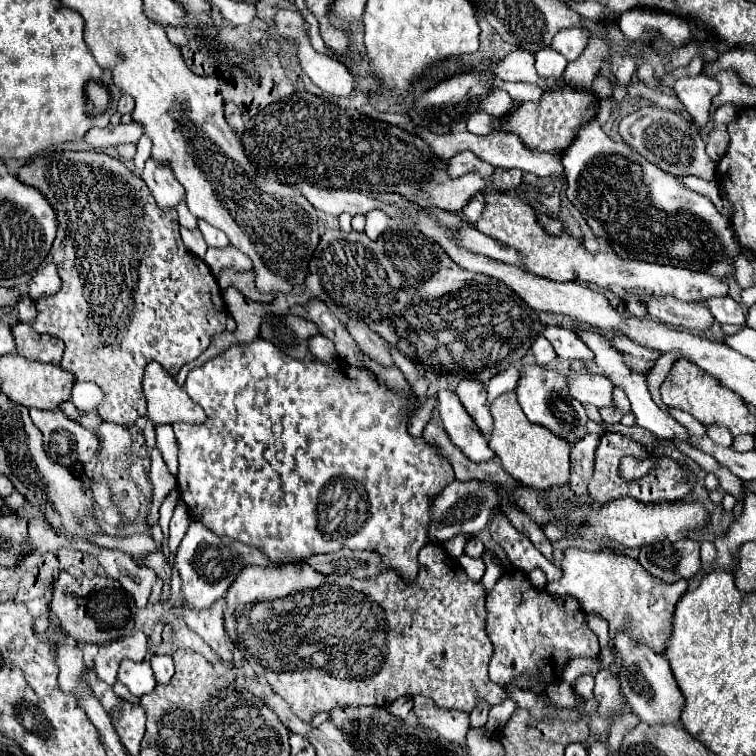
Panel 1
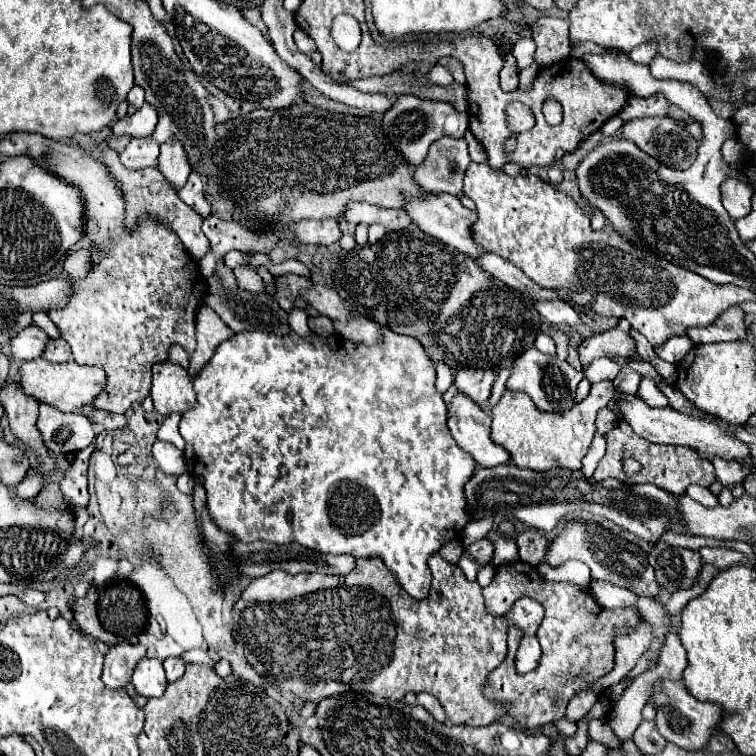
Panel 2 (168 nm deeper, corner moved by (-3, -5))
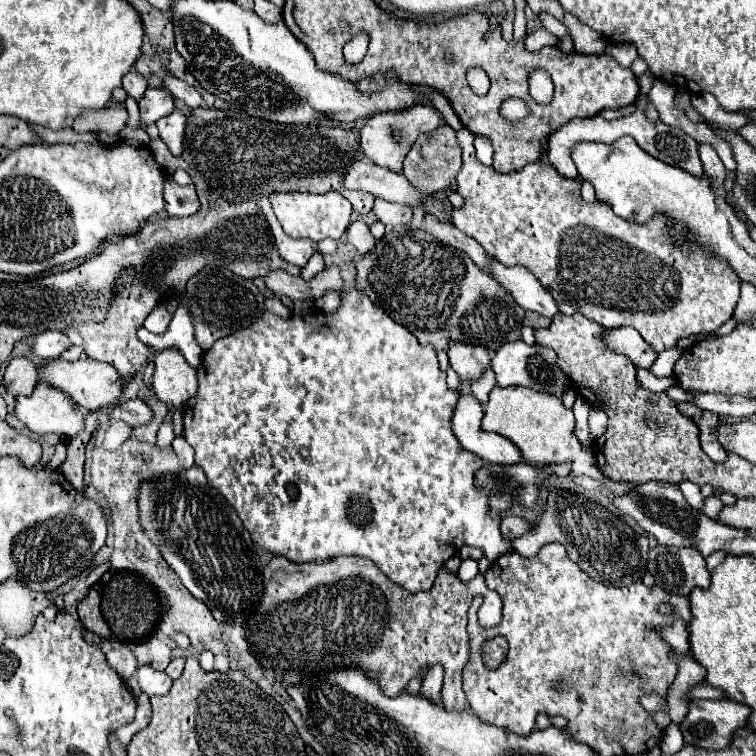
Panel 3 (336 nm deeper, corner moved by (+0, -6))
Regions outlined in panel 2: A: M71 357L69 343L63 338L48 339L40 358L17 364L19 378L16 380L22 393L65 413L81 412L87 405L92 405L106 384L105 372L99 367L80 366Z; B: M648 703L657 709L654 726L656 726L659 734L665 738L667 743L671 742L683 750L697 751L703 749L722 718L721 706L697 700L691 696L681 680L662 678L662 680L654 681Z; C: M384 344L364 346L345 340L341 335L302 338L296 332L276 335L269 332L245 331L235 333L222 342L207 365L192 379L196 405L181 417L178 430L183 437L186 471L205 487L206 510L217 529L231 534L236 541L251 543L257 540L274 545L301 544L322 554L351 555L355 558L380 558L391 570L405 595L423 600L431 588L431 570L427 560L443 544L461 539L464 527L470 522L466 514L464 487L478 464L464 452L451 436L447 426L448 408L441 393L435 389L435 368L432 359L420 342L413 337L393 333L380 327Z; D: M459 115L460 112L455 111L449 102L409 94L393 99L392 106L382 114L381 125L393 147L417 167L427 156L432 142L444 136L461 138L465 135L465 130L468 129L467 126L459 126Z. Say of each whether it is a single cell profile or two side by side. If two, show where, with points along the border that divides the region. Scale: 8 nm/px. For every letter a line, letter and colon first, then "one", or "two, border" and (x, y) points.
A: two, border (40, 358), (43, 357), (47, 361), (52, 362), (70, 360)
B: one
C: one
D: one

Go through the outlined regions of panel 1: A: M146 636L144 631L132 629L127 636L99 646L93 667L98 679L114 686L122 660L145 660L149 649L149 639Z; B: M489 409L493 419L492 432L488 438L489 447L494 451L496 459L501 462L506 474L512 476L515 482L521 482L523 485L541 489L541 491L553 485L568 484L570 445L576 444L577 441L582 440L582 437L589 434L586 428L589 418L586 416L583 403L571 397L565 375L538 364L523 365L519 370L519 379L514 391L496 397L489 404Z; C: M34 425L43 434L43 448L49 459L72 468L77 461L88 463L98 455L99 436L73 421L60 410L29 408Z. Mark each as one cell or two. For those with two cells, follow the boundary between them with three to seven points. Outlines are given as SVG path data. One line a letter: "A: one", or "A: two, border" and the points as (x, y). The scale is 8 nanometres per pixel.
A: one
B: two, border (515, 391), (517, 403), (530, 420), (555, 432), (570, 444)
C: one

